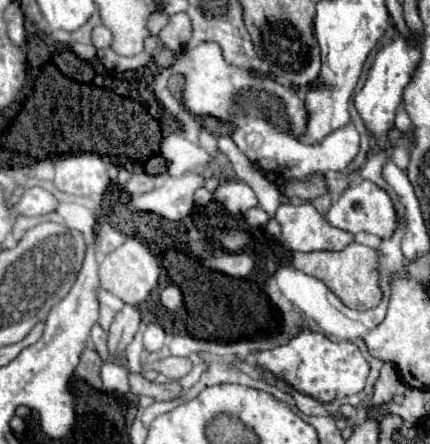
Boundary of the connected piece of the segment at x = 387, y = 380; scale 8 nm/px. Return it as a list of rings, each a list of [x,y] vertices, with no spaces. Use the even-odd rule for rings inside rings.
[[[385,361],[383,367],[381,367],[381,375],[375,383],[375,393],[373,393],[373,405],[377,403],[385,403],[389,399],[393,399],[397,393],[405,393],[407,385],[399,379],[397,371],[393,369],[393,363],[391,361]]]

